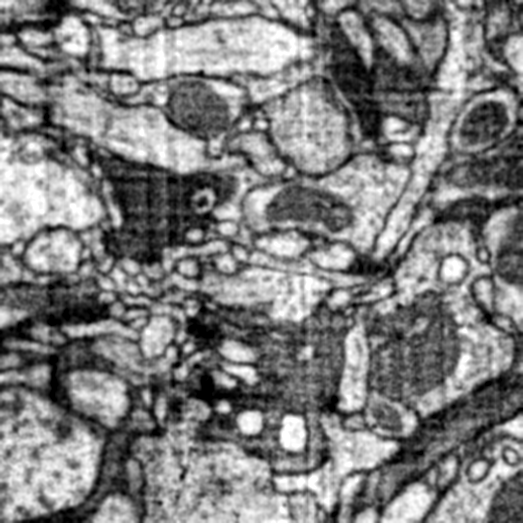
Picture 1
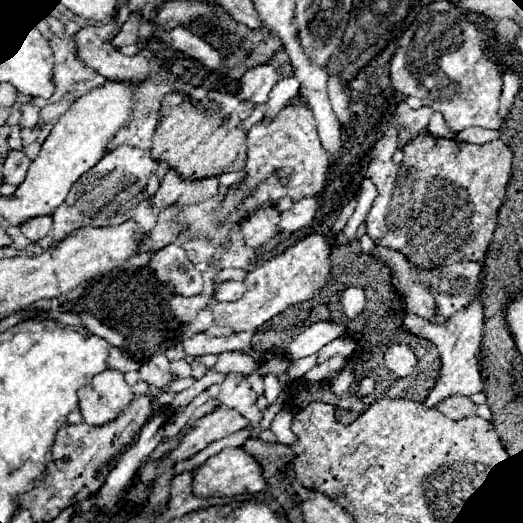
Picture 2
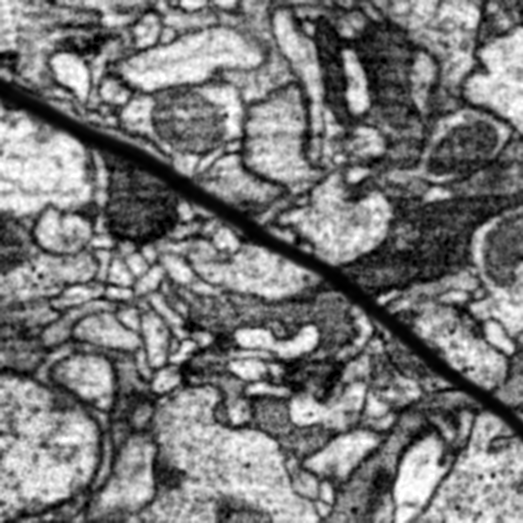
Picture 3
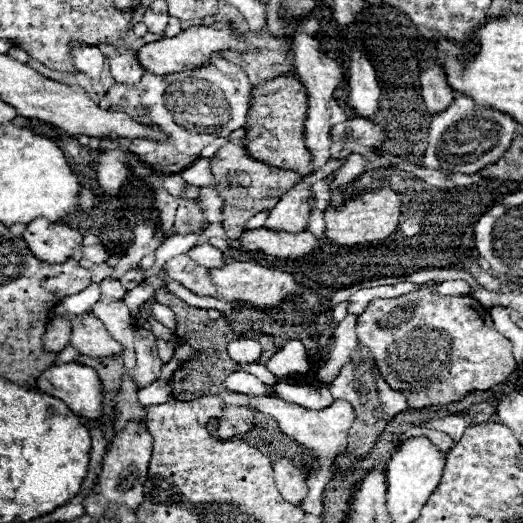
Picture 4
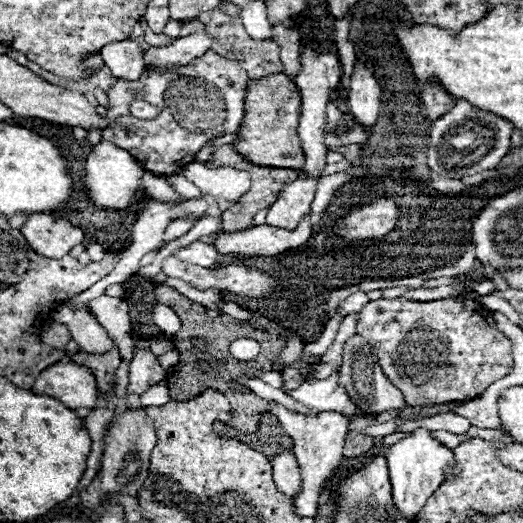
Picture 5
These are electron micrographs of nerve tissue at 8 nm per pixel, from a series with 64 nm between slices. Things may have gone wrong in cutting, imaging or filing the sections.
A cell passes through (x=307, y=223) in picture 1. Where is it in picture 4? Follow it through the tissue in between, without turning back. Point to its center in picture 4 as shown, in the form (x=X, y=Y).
(x=374, y=217)

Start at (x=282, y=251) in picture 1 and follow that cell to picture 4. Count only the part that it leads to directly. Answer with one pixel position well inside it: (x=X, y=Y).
(x=291, y=214)

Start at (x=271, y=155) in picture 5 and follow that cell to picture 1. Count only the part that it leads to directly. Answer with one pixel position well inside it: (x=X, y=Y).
(x=312, y=129)

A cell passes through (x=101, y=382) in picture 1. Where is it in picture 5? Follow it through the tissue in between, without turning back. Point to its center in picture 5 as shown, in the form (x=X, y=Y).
(x=76, y=387)

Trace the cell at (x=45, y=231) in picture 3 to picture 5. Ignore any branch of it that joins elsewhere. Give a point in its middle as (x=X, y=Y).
(x=52, y=238)

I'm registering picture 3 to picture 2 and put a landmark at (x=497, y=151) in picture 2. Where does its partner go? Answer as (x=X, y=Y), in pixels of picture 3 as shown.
(x=497, y=361)

